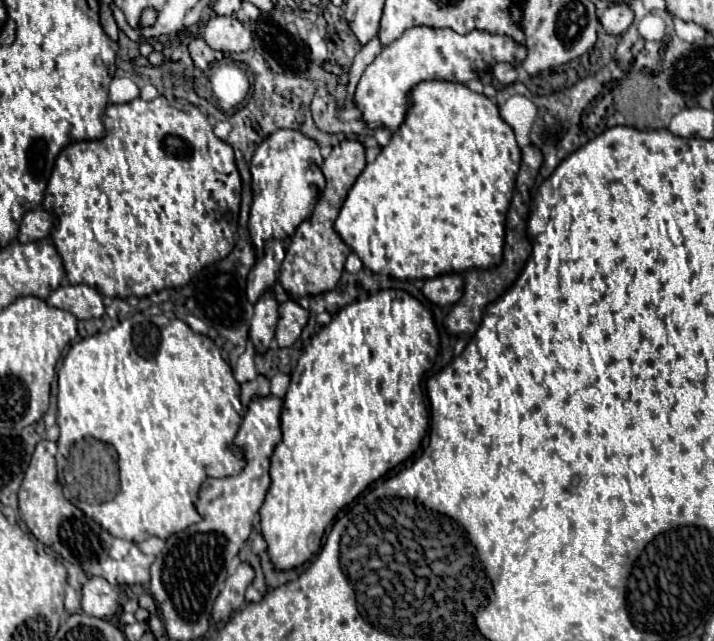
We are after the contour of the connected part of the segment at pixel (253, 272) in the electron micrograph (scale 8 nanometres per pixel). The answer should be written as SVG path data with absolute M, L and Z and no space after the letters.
M278 239L266 241L262 257L256 259L256 263L252 265L252 269L248 273L246 295L248 295L250 303L256 303L256 297L260 297L260 293L264 293L264 289L274 287L278 273L280 273L282 249L286 247L286 243L288 241L278 241Z

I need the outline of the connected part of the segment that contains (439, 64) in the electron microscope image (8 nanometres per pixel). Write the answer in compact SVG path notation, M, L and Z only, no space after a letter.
M412 27L400 39L386 45L382 53L366 67L358 81L354 101L370 127L382 125L390 131L396 131L410 109L410 91L418 83L430 79L468 83L470 79L486 75L496 63L520 67L526 59L526 53L526 47L508 35L492 35L478 29L460 35L448 27Z

